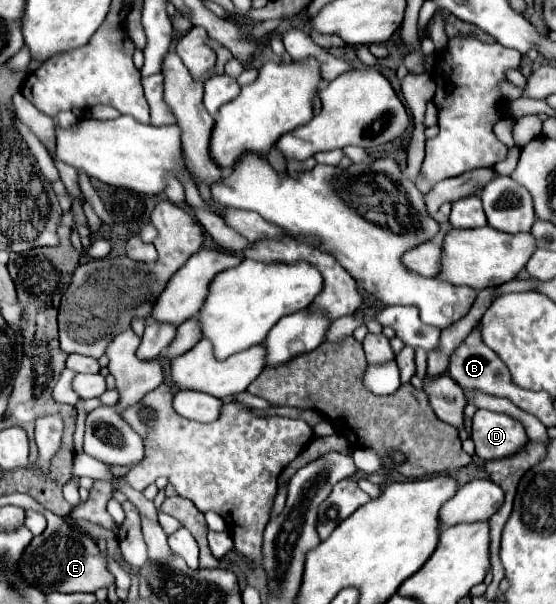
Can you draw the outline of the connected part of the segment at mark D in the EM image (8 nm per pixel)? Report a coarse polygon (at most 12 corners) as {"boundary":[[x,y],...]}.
{"boundary":[[485,409],[471,439],[483,461],[513,457],[529,443],[519,419]]}

